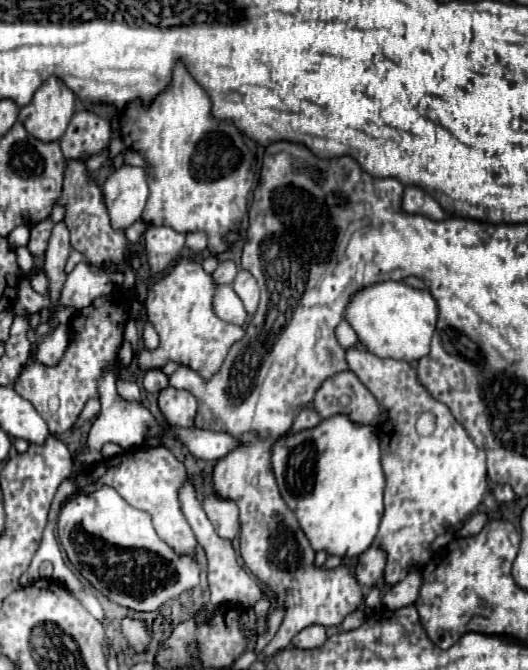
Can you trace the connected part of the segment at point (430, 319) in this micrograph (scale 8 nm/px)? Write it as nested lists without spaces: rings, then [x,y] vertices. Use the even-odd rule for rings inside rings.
[[[385,281],[359,291],[347,305],[345,317],[373,355],[411,363],[429,355],[437,315],[437,303],[427,289],[413,289],[403,281]]]

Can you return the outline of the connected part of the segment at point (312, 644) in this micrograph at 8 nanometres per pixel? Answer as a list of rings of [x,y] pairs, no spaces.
[[[309,625],[303,631],[299,631],[291,643],[299,649],[315,649],[321,647],[325,639],[327,639],[327,629],[323,625]]]

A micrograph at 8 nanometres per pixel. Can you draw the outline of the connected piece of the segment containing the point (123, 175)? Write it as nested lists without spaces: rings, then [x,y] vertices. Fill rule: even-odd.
[[[123,165],[103,185],[105,205],[115,229],[127,229],[133,225],[147,203],[149,185],[145,169]]]

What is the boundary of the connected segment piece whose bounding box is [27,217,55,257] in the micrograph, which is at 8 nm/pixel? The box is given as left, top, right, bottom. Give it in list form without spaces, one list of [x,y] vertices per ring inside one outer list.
[[[47,217],[39,223],[35,223],[31,227],[31,237],[29,237],[29,243],[27,243],[27,249],[33,257],[39,257],[45,253],[47,249],[47,243],[49,243],[49,235],[51,235],[51,229],[53,229],[53,221]]]

